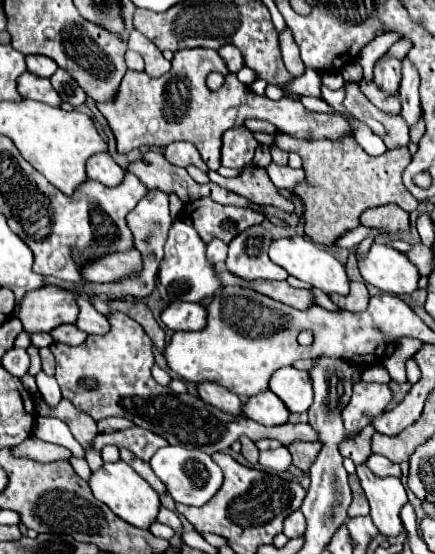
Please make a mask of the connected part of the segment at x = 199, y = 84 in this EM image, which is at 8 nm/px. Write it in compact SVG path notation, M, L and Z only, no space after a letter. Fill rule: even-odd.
M208 48L178 50L172 58L170 72L158 78L152 78L146 72L128 70L118 86L116 96L108 102L96 102L96 106L108 120L120 154L126 154L140 146L166 146L176 140L186 140L198 148L202 160L210 170L220 168L218 150L222 146L222 134L232 126L244 124L244 120L248 118L268 120L280 132L286 132L294 138L338 140L344 136L344 132L352 132L350 122L340 114L316 114L308 112L302 102L296 102L292 98L280 98L278 102L272 102L266 96L254 94L246 84L238 82L236 74L230 74L226 70L218 52ZM214 70L224 76L224 84L218 90L210 90L206 86L206 76Z

